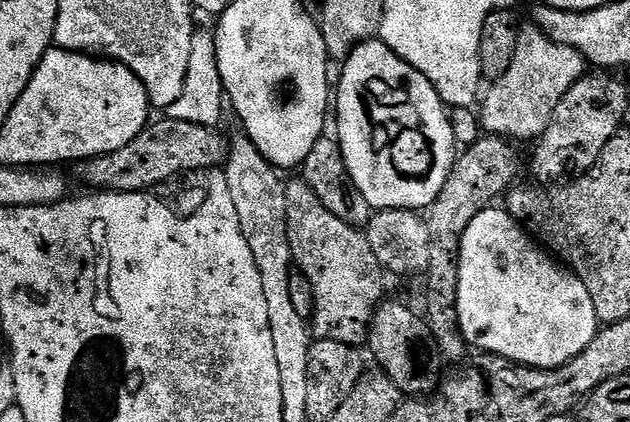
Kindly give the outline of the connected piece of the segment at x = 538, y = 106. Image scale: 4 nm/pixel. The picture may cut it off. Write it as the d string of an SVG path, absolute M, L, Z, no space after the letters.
M525 23L518 34L518 50L514 50L510 70L494 81L489 92L487 89L483 93L484 109L480 112L483 131L493 136L503 136L509 142L539 141L554 118L554 110L558 110L558 102L562 102L570 86L585 75L586 61L581 52L546 38L546 34L542 34L535 24Z

